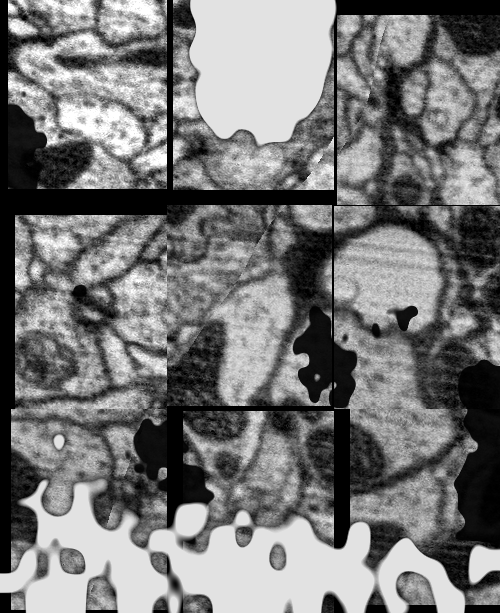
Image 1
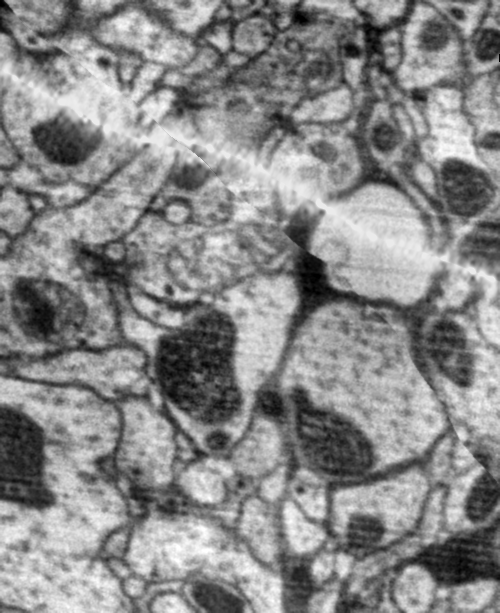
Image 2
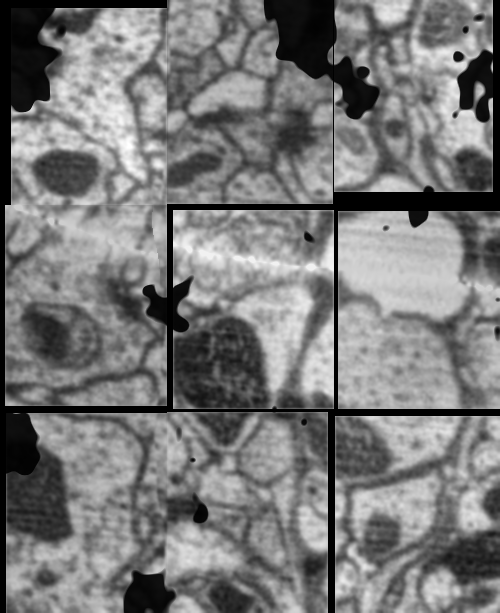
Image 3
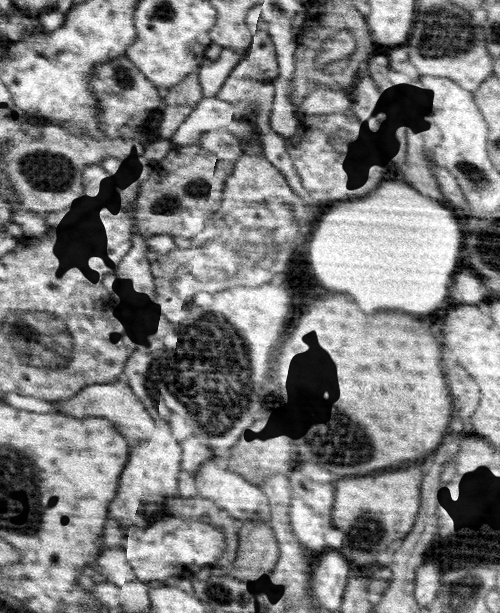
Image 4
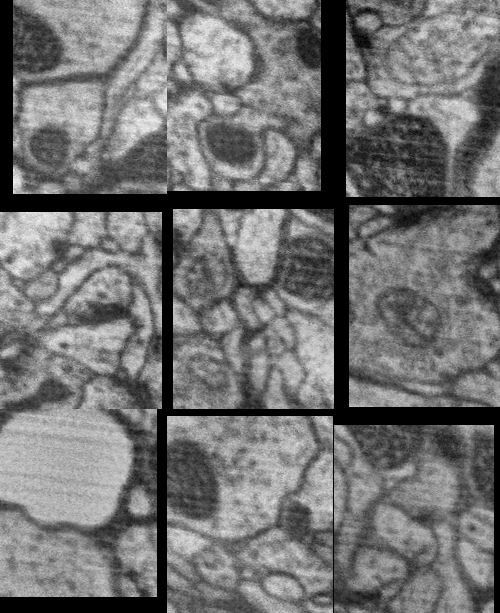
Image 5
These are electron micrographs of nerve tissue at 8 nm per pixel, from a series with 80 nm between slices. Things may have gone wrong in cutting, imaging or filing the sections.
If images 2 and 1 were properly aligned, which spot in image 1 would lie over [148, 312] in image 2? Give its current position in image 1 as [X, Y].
[146, 362]

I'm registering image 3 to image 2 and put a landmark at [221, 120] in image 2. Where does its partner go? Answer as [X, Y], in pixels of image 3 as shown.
[239, 131]

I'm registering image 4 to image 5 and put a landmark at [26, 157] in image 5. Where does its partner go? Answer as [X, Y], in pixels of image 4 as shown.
[344, 556]

